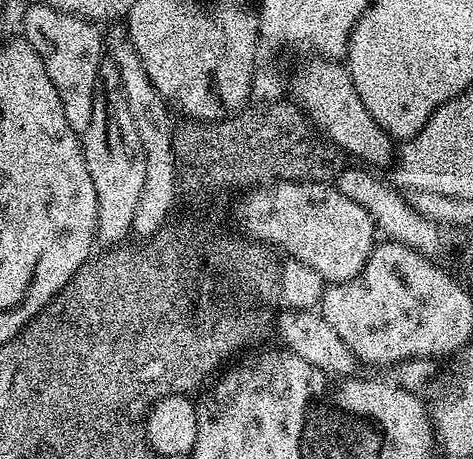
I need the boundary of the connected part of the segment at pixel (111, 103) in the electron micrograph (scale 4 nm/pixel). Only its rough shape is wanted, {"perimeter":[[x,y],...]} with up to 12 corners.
{"perimeter":[[102,61],[83,145],[96,245],[133,234],[147,160],[119,68]]}

